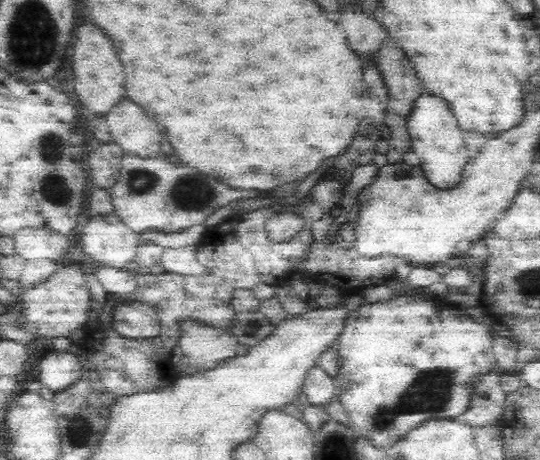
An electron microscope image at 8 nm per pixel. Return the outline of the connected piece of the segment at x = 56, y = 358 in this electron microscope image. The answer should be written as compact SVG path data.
M49 351L40 362L40 374L37 378L44 387L50 388L54 393L64 392L81 377L82 364L72 356L72 353L66 354Z

